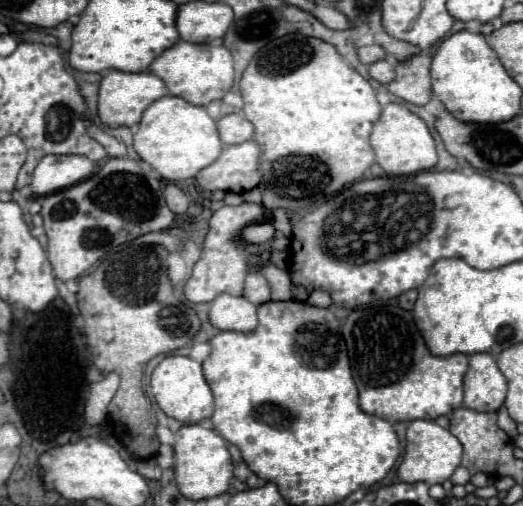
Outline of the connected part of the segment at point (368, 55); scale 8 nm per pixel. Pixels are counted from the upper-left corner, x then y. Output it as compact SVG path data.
M367 45L367 47L359 47L357 55L359 55L361 63L371 65L371 63L375 63L379 59L385 59L385 49L379 47L379 45Z

